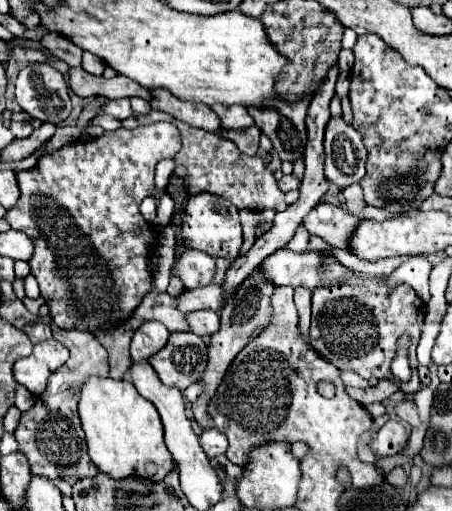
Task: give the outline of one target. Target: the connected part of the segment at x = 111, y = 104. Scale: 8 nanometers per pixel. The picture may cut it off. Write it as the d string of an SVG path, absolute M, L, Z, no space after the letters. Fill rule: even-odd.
M107 99L103 105L101 105L101 115L107 113L107 115L113 115L115 119L125 119L129 117L133 111L131 111L131 105L129 105L129 99Z

